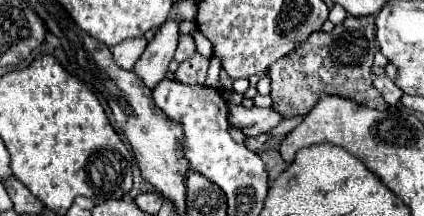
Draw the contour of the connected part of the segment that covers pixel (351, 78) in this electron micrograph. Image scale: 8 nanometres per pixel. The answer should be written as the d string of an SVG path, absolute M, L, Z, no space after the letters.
M349 16L331 32L319 30L311 34L311 38L291 50L291 54L283 56L267 68L267 76L271 80L273 108L285 114L285 118L291 118L307 114L307 110L311 110L323 96L343 96L367 108L387 110L389 104L383 100L383 96L375 90L371 82L371 66L375 52L375 16Z

